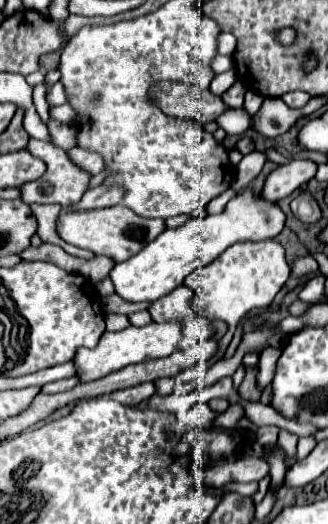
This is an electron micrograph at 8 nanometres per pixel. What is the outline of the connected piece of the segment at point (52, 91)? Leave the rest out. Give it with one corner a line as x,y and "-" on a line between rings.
57,82
57,84
51,84
47,86
47,92
45,92
45,100
49,106
59,106
59,104
65,104
65,94
63,94
63,86

